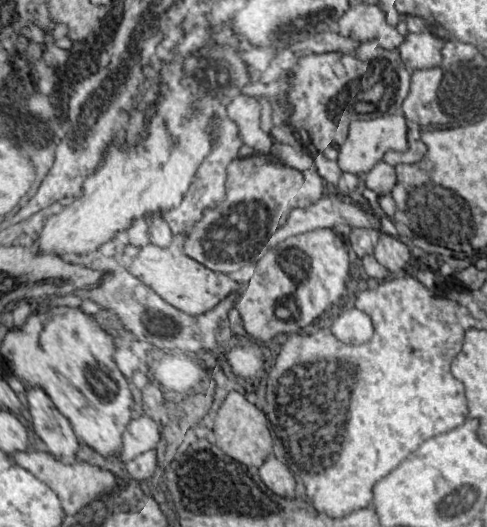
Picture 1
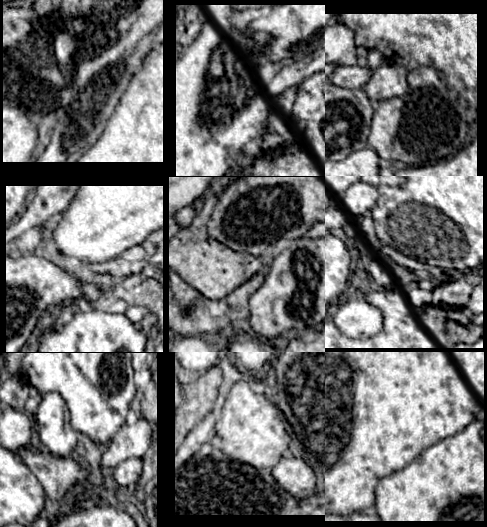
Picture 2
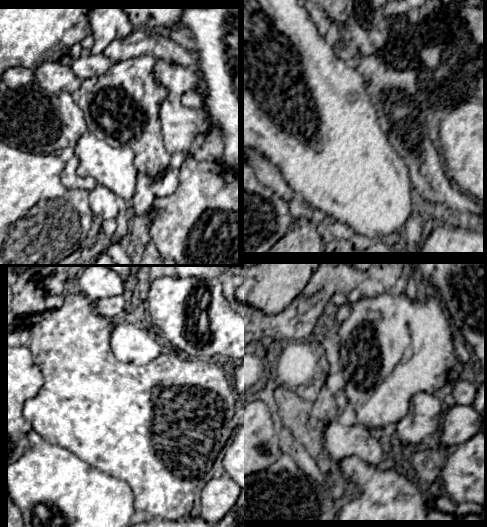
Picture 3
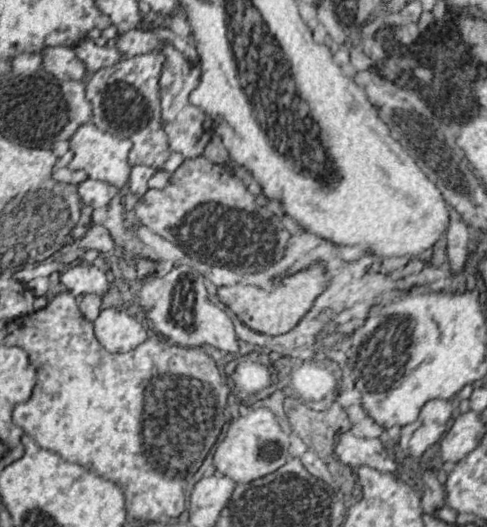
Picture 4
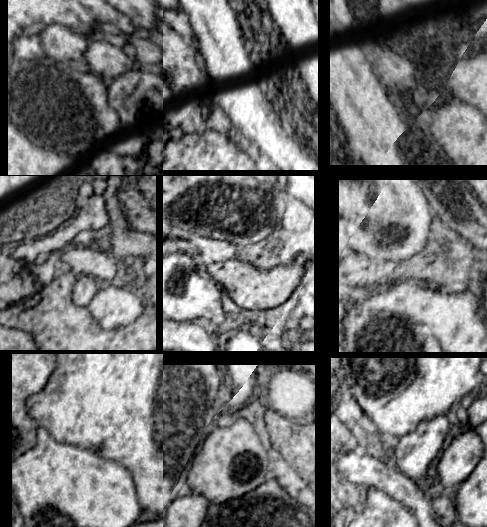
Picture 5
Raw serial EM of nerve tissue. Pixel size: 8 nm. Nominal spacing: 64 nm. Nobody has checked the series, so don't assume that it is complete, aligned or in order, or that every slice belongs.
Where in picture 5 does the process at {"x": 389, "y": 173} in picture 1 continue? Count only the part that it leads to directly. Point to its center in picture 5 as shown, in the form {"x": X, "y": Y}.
{"x": 106, "y": 166}

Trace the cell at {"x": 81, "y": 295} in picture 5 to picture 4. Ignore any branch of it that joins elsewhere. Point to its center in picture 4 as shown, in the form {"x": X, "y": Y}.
{"x": 90, "y": 307}

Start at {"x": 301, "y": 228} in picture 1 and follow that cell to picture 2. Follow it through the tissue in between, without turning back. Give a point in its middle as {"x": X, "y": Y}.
{"x": 330, "y": 218}

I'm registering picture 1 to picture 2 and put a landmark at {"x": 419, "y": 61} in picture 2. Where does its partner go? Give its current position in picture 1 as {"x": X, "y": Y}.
{"x": 462, "y": 34}

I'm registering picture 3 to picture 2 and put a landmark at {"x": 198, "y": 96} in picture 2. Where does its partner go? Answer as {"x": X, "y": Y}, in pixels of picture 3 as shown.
{"x": 310, "y": 95}

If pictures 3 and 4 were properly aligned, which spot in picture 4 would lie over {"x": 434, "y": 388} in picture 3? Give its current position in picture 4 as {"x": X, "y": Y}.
{"x": 450, "y": 391}

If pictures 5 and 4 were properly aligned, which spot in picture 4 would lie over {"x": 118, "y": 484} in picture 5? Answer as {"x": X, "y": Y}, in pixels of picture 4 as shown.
{"x": 110, "y": 495}

